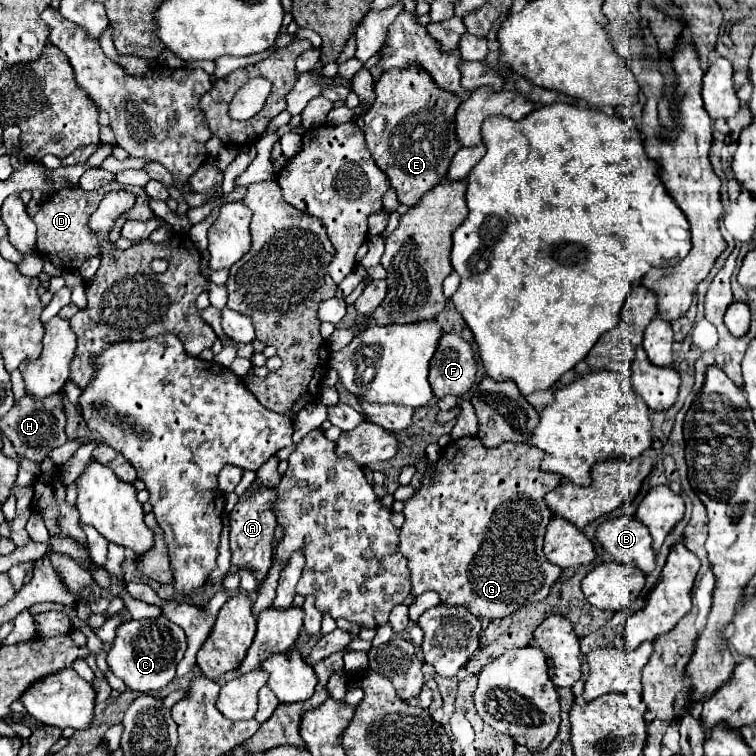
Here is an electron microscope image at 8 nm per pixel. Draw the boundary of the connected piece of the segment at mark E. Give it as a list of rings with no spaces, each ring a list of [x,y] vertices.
[[[420,65],[386,71],[376,83],[374,93],[376,99],[364,115],[368,149],[376,165],[388,175],[398,201],[414,207],[424,193],[444,179],[450,159],[460,149],[454,135],[454,113],[462,97],[440,89]]]

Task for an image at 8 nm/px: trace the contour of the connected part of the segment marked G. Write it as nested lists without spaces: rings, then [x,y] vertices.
[[[462,437],[448,443],[438,461],[426,469],[422,485],[414,497],[404,501],[404,525],[400,529],[400,553],[408,559],[412,571],[412,595],[436,591],[442,605],[462,605],[480,619],[502,619],[524,603],[542,601],[562,569],[550,563],[542,553],[542,541],[552,511],[544,503],[544,495],[552,491],[562,477],[540,469],[544,451],[532,445],[504,443],[488,449],[478,437]]]

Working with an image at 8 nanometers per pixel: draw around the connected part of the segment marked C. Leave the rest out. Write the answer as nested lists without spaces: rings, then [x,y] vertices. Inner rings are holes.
[[[164,615],[158,619],[142,621],[142,627],[138,627],[138,629],[140,631],[136,631],[134,619],[122,623],[116,629],[116,639],[108,653],[108,667],[132,691],[138,691],[138,693],[158,691],[174,679],[174,669],[186,651],[186,637],[184,637],[184,631],[178,625],[174,625],[172,621],[168,621]],[[140,639],[142,639],[142,645],[140,645]]]

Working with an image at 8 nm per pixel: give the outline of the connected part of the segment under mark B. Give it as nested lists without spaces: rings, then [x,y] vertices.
[[[628,515],[608,519],[598,525],[596,539],[612,561],[634,565],[642,573],[652,573],[656,567],[656,553],[652,549],[652,537],[648,529]]]

